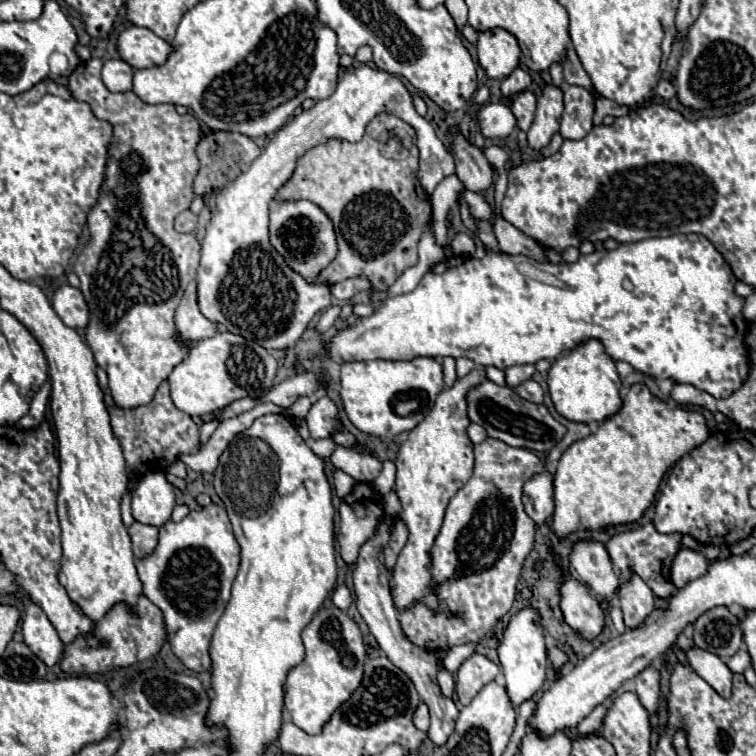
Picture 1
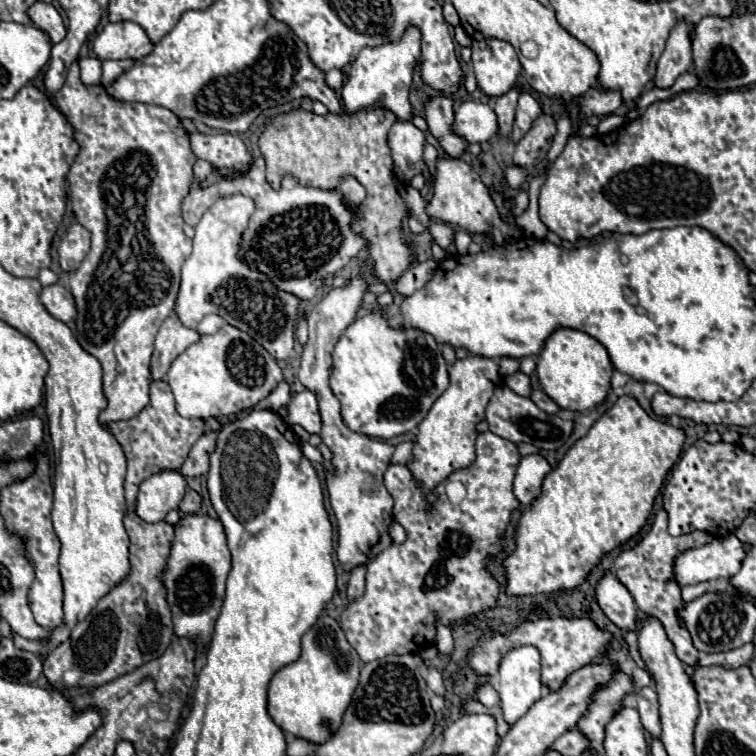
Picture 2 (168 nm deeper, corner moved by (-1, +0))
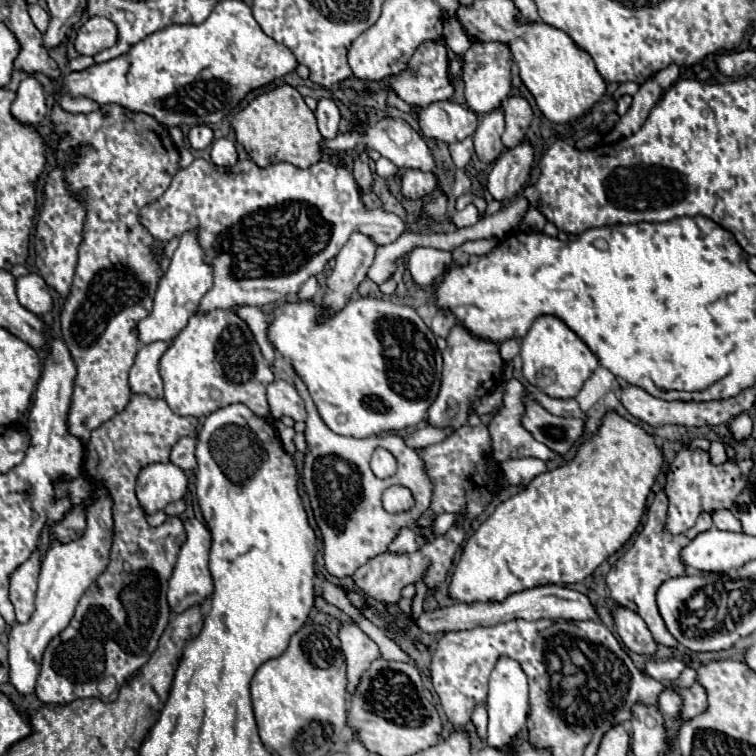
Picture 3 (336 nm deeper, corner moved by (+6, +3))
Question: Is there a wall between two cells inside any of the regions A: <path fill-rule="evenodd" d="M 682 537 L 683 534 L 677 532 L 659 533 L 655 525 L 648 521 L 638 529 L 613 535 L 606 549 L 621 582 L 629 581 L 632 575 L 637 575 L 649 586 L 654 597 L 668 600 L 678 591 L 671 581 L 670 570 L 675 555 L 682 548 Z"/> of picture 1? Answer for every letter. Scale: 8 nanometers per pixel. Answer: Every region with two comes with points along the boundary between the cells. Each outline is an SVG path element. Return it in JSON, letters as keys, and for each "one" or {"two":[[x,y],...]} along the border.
{"A":"one"}

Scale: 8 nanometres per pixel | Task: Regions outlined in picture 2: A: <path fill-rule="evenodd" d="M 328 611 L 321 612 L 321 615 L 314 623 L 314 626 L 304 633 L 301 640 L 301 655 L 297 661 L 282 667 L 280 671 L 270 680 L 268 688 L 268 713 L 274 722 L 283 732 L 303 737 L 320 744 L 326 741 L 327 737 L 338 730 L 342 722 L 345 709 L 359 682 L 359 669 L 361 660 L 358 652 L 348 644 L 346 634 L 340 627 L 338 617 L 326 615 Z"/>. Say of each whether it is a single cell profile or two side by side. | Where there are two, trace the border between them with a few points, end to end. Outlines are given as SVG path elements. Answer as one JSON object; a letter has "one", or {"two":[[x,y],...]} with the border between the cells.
{"A":"one"}

